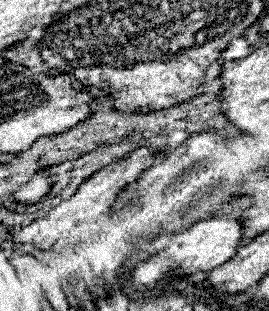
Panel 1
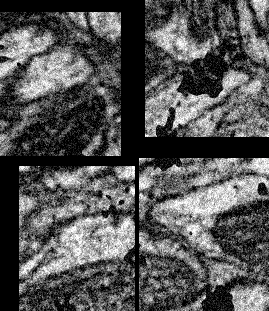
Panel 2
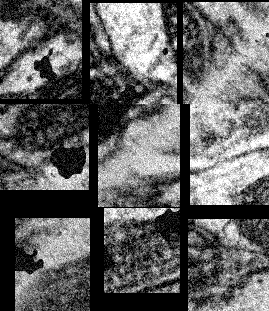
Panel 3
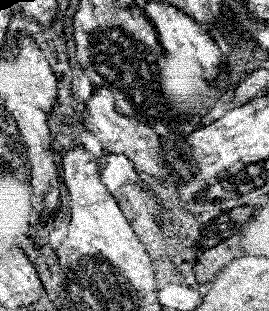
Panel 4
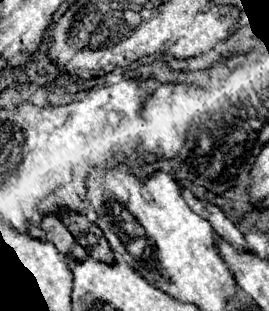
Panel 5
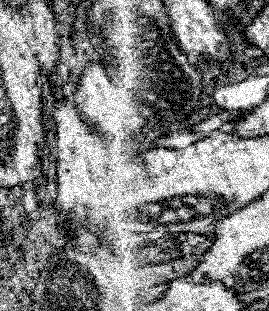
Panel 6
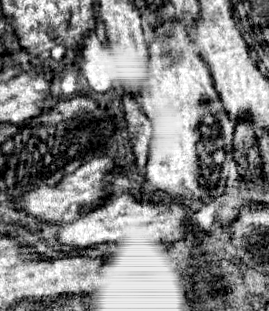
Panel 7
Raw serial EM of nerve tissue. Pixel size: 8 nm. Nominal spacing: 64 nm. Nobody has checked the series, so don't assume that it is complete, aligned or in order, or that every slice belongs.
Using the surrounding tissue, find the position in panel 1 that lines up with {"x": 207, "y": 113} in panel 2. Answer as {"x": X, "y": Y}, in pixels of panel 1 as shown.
{"x": 68, "y": 188}

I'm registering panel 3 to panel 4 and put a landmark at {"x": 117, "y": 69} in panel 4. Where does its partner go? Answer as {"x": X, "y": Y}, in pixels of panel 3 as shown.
{"x": 49, "y": 132}

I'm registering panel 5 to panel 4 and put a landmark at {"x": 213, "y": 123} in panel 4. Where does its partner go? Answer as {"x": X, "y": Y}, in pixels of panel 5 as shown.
{"x": 198, "y": 215}

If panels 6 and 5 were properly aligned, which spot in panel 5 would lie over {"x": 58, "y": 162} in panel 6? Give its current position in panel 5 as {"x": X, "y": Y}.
{"x": 106, "y": 86}

